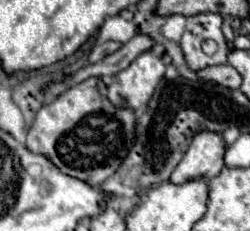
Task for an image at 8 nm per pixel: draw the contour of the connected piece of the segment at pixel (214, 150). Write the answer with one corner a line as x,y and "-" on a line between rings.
202,130
194,134
184,158
172,172
172,182
182,184
192,178
214,178
224,166
226,144
220,132

